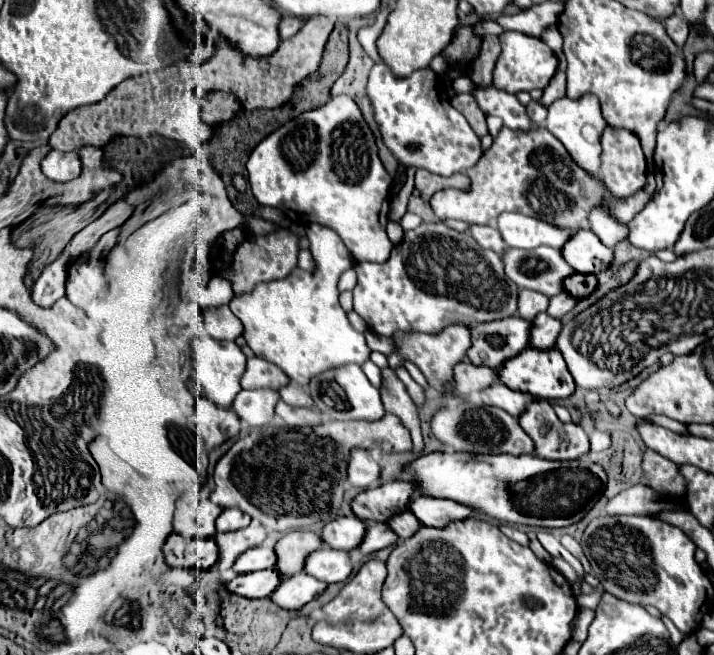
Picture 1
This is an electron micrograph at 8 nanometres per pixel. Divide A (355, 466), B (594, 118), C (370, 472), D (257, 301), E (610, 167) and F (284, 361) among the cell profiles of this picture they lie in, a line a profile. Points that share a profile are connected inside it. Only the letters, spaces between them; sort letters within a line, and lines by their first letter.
A C
B
D F
E

